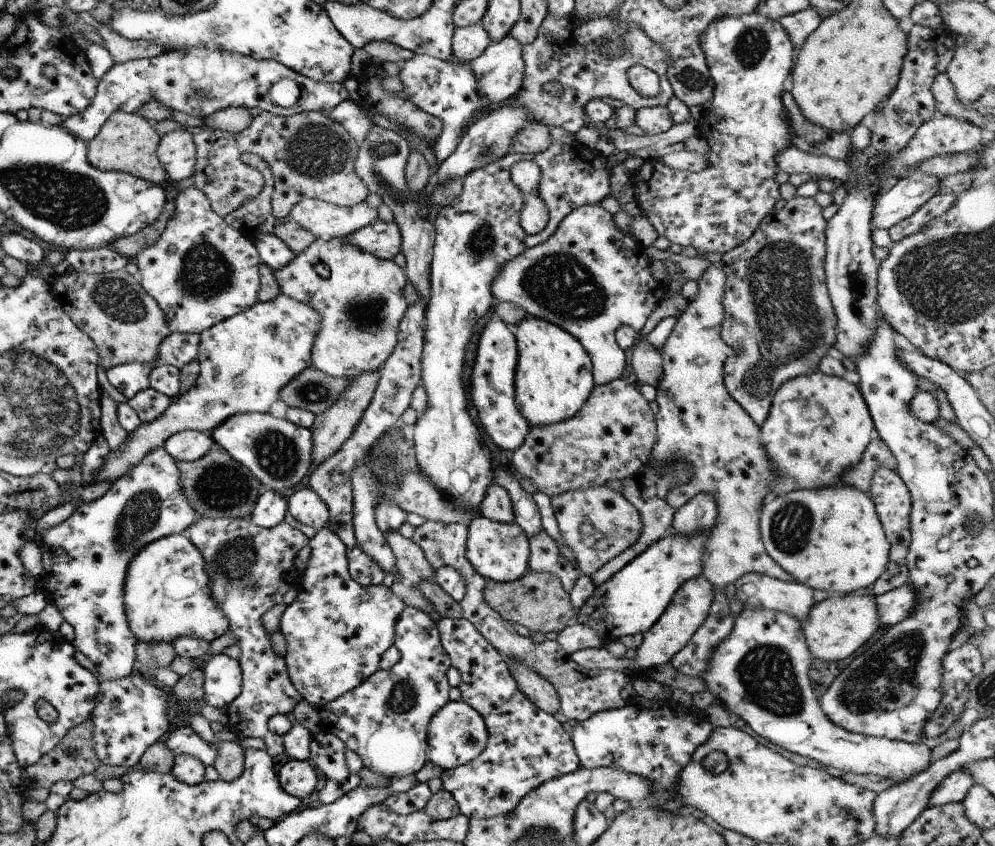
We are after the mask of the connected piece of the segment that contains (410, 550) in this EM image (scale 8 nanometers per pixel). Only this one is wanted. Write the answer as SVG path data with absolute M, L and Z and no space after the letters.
M394 530L384 532L383 535L396 558L396 568L405 582L417 586L420 580L435 576L434 568L428 564L422 549L412 539L404 538Z

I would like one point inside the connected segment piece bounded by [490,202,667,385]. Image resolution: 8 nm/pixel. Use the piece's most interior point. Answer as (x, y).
(590, 277)

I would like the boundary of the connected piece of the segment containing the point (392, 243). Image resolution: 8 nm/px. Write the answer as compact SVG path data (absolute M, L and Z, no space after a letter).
M378 218L349 234L348 240L362 252L380 259L393 260L401 251L401 232L395 221L384 222Z

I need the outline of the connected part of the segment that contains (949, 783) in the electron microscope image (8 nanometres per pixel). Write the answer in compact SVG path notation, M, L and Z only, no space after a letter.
M960 769L952 772L952 774L946 776L946 778L936 786L936 790L932 790L930 807L961 803L974 783L968 770Z

